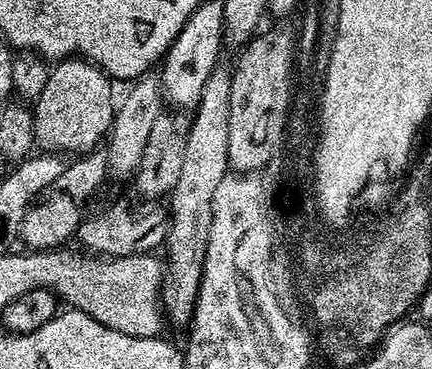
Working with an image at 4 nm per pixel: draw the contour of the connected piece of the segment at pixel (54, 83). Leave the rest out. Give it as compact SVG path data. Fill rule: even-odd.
M69 55L50 68L43 95L32 106L35 142L44 152L58 155L82 155L92 152L108 138L113 127L115 96L108 73L88 59Z

